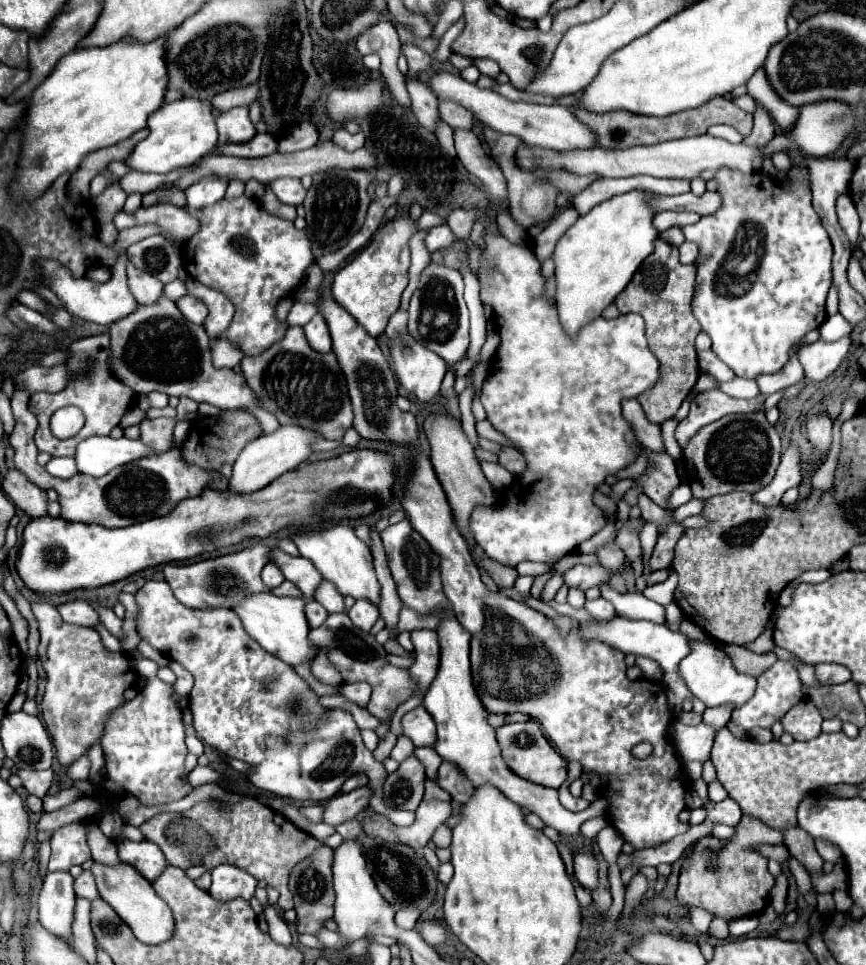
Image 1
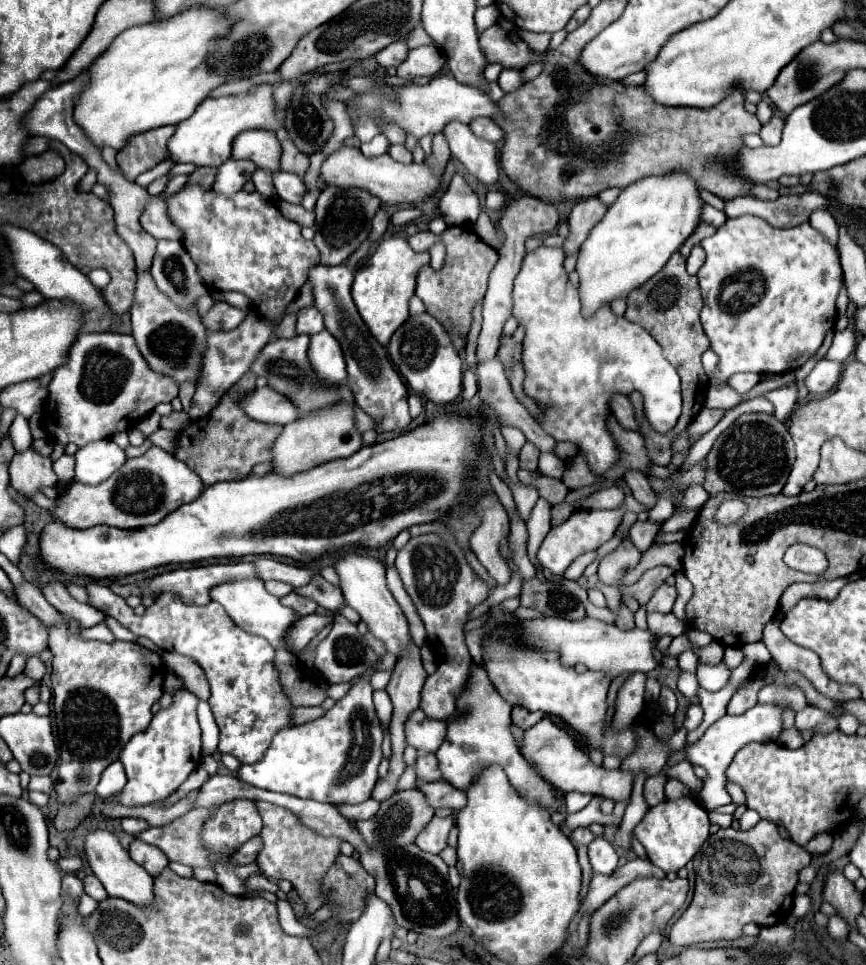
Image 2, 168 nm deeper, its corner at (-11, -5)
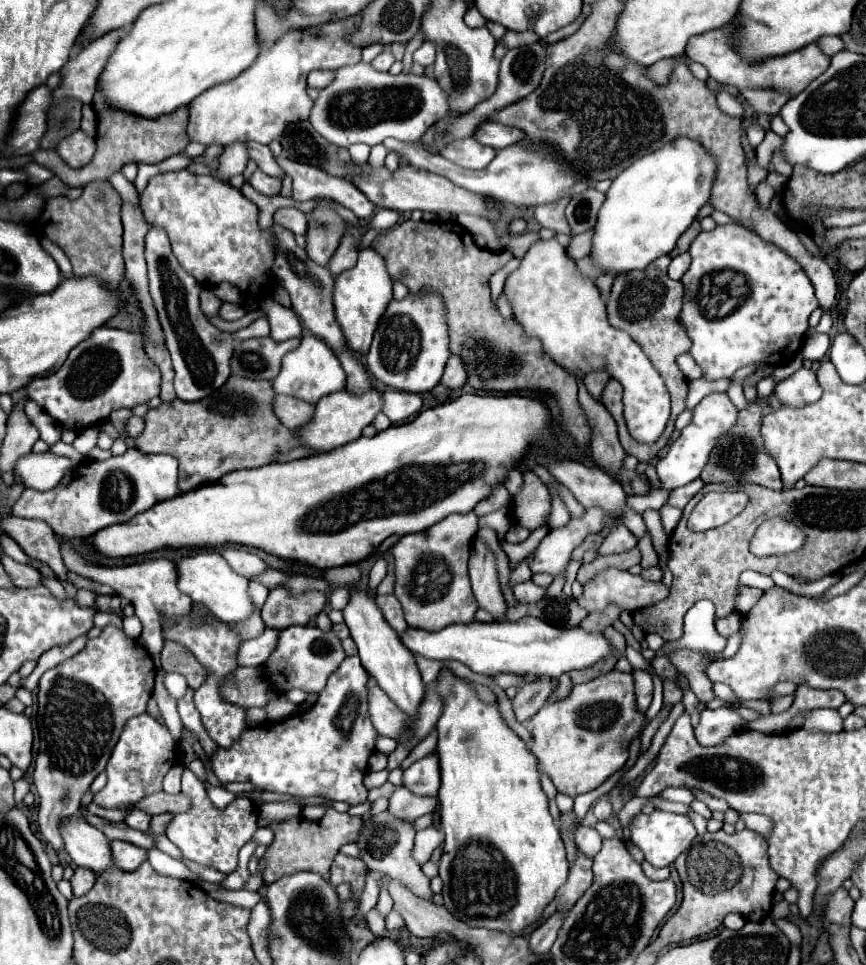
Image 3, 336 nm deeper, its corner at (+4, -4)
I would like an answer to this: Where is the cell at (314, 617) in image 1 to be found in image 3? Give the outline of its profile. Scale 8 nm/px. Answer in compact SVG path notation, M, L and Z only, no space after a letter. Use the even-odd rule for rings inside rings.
M266 627L264 633L256 639L248 639L240 645L240 653L238 653L238 665L262 665L270 655L272 651L276 649L278 645L278 635L280 631L278 629L272 629L272 627Z

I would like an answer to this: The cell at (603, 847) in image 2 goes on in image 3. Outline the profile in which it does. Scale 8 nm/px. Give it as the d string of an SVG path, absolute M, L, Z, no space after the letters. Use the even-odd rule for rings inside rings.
M580 825L576 829L576 845L578 845L578 851L582 851L584 855L588 855L592 859L600 851L602 837L592 827L582 827Z

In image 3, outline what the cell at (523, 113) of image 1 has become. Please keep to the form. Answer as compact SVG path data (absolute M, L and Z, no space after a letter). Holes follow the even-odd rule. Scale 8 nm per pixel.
M356 63L340 67L336 79L320 91L310 113L310 123L336 147L350 147L354 143L374 147L386 137L398 141L420 141L426 129L446 115L450 115L448 95L436 79L412 73L390 75L376 71L368 63Z

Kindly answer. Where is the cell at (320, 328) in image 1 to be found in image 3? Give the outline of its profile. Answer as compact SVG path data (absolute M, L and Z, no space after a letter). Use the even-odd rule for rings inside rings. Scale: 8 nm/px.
M306 333L302 337L300 345L284 357L282 369L280 369L278 377L272 381L272 387L280 395L292 395L292 397L304 399L306 403L314 405L320 397L344 389L344 383L346 383L344 369L340 367L340 361L332 353L332 349L326 343L322 343L322 339Z

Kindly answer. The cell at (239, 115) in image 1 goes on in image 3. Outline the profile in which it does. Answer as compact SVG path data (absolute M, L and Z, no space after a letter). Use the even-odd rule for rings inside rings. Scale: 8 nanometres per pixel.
M246 143L248 147L248 155L252 161L256 161L258 169L262 169L264 173L268 175L274 175L274 177L284 177L284 171L280 171L278 163L274 161L274 155L272 151L266 147L266 145L260 145L260 143Z

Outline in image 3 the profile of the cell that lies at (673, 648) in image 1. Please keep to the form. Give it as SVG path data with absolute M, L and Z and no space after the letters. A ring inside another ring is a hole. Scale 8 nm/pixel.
M522 617L520 621L472 621L466 625L448 625L442 631L428 633L420 629L408 629L400 635L402 643L414 653L426 659L460 661L474 673L498 675L498 673L528 673L534 677L558 679L566 671L588 669L598 661L616 655L618 651L608 643L604 633L590 633L582 627L554 627L536 617Z

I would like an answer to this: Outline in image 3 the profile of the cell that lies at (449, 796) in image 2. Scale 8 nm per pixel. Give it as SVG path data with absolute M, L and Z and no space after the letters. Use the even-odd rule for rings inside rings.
M396 787L394 795L390 797L390 811L400 817L400 819L408 819L414 821L424 813L432 813L436 809L438 801L434 797L418 797L412 791L408 791L406 787Z

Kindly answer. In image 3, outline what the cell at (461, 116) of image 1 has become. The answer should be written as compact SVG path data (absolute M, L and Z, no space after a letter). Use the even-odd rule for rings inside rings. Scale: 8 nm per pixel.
M486 121L486 123L478 125L478 129L474 131L474 139L478 143L498 151L498 149L504 149L504 147L510 147L510 145L522 141L524 133L518 131L518 129L510 129L506 125L498 125L498 123Z

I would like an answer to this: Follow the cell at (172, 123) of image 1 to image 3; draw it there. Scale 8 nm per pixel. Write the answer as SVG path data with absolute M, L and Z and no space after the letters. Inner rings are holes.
M346 17L340 21L332 21L320 27L314 27L314 33L308 33L308 29L304 31L290 31L290 35L284 35L282 39L276 41L276 45L270 45L266 49L260 51L260 55L256 57L256 61L242 71L236 79L210 87L208 91L204 91L202 95L198 95L198 99L192 99L192 103L188 105L188 139L192 143L202 143L202 145L220 145L220 147L228 147L234 141L258 141L262 145L268 145L272 139L278 139L284 131L284 127L288 123L294 123L298 119L308 119L310 109L314 105L314 101L308 97L306 93L306 75L312 69L340 69L344 65L354 65L360 61L360 49L350 45L344 37L346 33L350 33L356 25L360 23L360 17Z

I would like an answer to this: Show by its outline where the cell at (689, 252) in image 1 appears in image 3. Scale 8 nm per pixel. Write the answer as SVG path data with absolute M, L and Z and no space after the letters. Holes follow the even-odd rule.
M680 253L678 257L672 259L672 263L668 267L670 279L680 279L688 267L690 267L690 255L688 253Z

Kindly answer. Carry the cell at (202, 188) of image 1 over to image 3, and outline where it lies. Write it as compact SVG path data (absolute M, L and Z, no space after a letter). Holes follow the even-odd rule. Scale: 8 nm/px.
M232 143L232 147L226 147L224 153L220 155L218 179L228 181L234 175L240 175L246 169L246 163L248 163L248 153L244 149L244 143Z

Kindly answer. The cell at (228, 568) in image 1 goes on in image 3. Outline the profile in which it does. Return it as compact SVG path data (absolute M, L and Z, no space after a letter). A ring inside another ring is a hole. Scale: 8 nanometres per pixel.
M62 541L62 557L64 557L64 563L70 571L86 575L92 581L110 585L112 589L116 589L116 593L120 597L128 599L134 605L136 615L142 621L143 629L140 639L152 656L161 653L164 646L162 625L160 625L158 613L164 613L168 617L184 617L192 607L192 599L178 589L178 569L168 559L152 559L152 561L144 561L144 563L136 563L136 565L128 565L128 567L98 567L98 565L82 563L80 555L74 553L72 547L64 541Z

